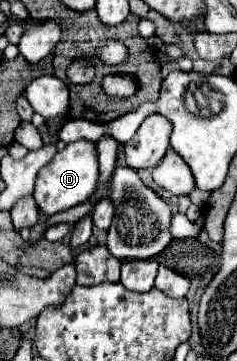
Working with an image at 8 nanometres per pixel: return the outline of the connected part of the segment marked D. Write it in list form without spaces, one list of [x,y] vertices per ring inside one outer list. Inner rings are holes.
[[[75,141],[67,143],[63,151],[55,153],[55,157],[39,171],[35,183],[35,201],[45,215],[55,215],[85,203],[97,189],[99,183],[99,155],[95,141]]]

